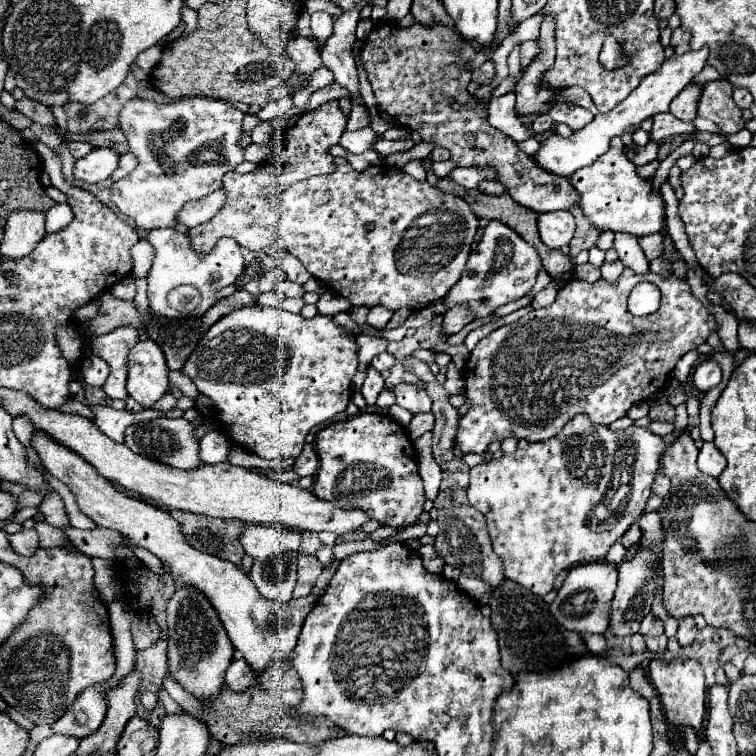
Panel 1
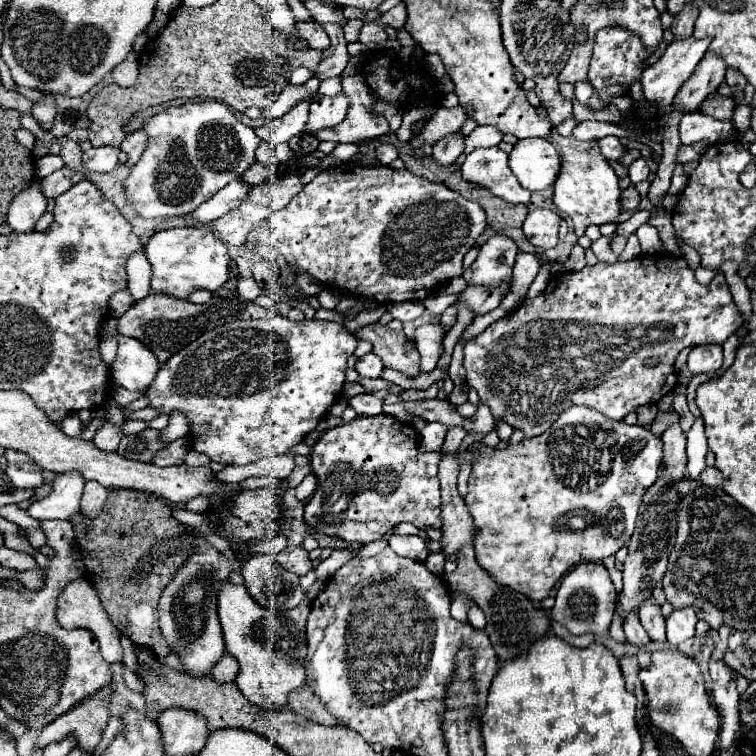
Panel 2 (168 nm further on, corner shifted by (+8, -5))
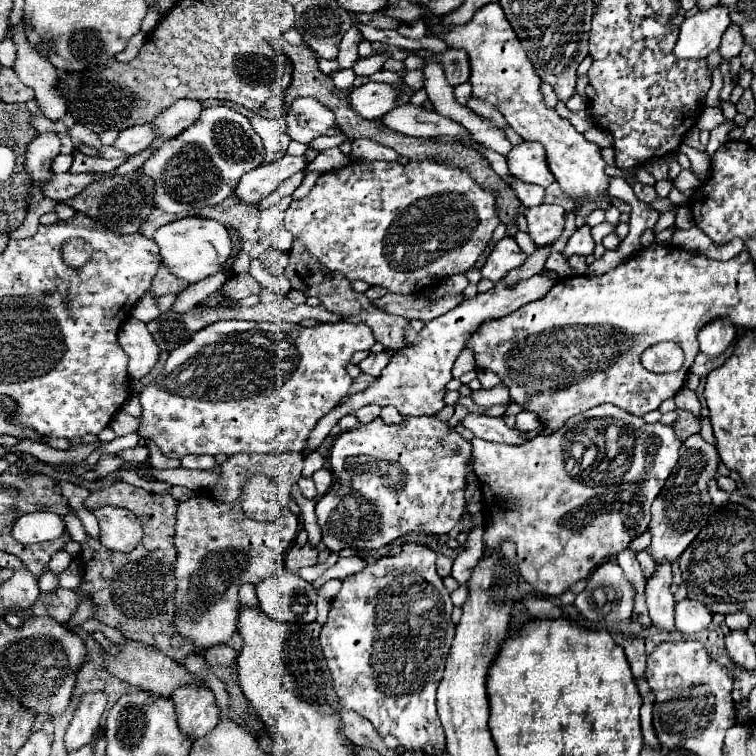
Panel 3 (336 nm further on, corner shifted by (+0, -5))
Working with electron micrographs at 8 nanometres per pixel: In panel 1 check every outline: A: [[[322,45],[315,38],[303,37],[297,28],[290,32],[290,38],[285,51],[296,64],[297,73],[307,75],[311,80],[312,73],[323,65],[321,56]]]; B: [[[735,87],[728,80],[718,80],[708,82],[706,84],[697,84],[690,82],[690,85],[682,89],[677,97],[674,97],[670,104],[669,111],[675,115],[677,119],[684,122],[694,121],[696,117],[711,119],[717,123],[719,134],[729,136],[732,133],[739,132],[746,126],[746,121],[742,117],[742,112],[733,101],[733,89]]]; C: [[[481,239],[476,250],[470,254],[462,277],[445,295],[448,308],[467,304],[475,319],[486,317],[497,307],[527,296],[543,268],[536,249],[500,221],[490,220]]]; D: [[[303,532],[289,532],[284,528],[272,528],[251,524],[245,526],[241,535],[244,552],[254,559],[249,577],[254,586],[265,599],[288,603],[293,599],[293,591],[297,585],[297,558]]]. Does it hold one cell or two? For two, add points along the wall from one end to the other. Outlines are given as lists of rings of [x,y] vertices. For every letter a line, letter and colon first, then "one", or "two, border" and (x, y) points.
A: one
B: two, border (703, 84), (696, 107), (697, 115)
C: one
D: one

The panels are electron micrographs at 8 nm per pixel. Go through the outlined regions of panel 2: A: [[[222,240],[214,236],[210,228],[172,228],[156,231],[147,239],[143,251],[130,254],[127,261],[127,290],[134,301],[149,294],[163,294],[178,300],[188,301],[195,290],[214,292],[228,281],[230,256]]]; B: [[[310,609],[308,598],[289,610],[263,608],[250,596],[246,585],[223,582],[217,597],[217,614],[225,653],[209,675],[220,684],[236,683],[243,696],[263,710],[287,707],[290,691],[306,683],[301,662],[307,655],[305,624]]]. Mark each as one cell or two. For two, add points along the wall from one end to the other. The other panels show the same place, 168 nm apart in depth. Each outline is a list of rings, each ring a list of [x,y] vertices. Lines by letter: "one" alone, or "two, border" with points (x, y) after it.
A: two, border (143, 250), (150, 264), (149, 288), (151, 292)
B: two, border (225, 653), (228, 653), (237, 662), (238, 669), (235, 675), (235, 682)

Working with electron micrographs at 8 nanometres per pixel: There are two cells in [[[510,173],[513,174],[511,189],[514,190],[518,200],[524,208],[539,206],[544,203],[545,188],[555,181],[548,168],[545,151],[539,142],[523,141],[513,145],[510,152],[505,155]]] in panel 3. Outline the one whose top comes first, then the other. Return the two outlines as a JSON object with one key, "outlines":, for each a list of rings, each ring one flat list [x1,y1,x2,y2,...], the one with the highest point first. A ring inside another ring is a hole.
{"outlines":[[[523,141,513,145,505,157,510,173,518,181,543,186,544,189,555,181,539,142]],[[513,177,511,189,514,190,524,208,539,206,544,203,545,189,543,186,518,181,518,178]]]}

